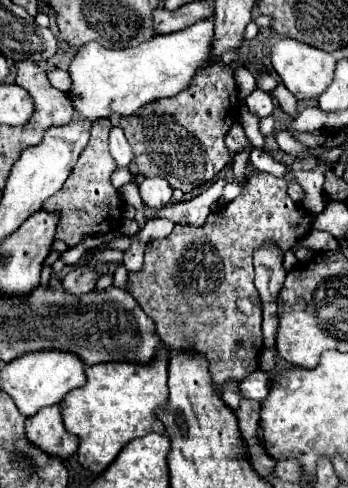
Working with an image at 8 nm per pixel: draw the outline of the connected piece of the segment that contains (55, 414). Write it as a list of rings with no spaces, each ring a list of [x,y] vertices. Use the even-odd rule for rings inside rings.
[[[60,404],[48,406],[36,416],[30,416],[26,420],[26,436],[46,454],[54,454],[66,460],[78,450],[78,438],[74,434],[68,434],[68,430],[64,428],[60,408]]]

